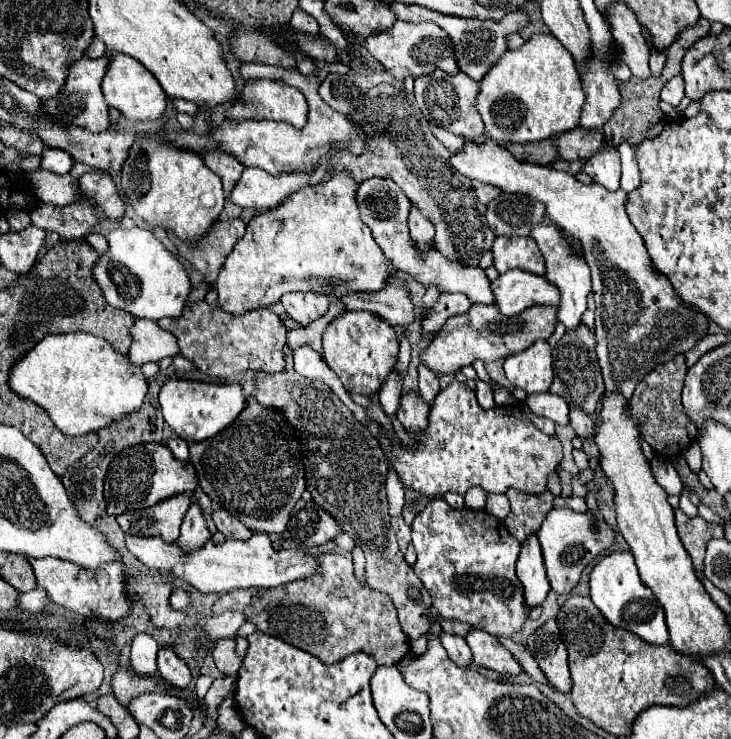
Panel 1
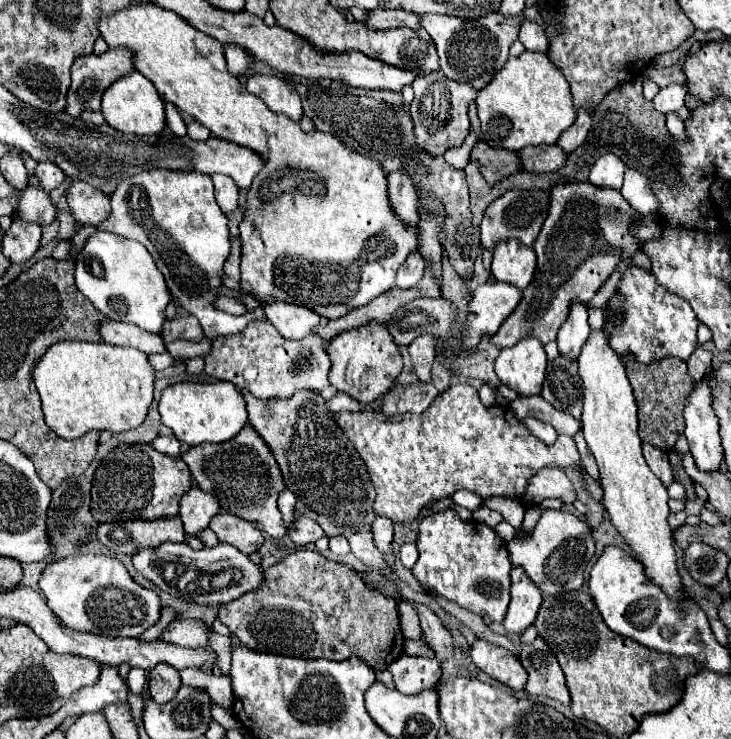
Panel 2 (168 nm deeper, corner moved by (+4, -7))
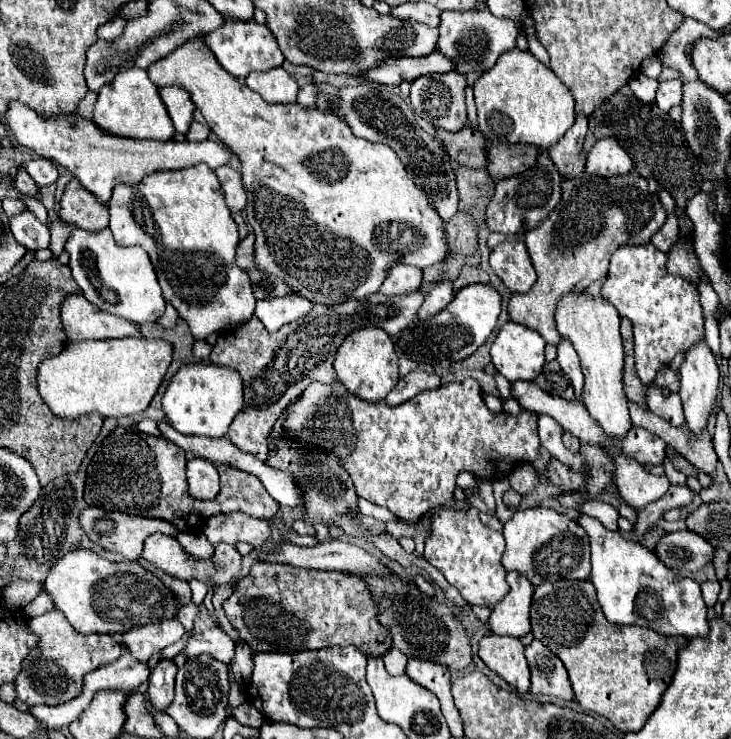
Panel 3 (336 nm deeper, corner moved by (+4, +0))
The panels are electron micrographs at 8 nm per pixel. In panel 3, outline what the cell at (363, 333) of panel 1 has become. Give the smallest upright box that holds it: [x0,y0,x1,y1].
[334,327,398,403]

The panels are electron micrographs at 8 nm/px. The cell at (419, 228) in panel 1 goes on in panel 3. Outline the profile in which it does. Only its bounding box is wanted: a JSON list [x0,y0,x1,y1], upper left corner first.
[380,263,422,295]

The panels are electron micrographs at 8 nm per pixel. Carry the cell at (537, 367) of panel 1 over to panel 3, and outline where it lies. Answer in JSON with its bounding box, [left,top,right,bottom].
[490,321,546,383]

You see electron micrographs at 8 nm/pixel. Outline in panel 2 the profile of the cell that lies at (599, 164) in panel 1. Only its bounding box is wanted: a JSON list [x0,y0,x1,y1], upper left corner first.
[590,152,626,190]

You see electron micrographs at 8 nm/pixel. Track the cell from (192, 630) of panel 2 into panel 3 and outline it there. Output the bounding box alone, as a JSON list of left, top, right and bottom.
[122,617,186,663]

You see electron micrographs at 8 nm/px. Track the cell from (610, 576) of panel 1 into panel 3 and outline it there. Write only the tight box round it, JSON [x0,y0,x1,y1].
[580,515,710,637]

